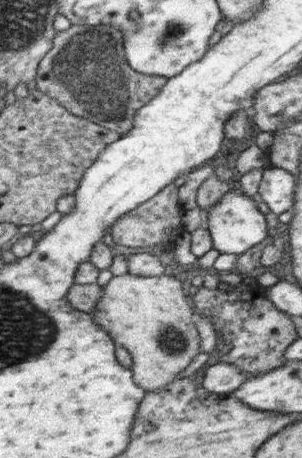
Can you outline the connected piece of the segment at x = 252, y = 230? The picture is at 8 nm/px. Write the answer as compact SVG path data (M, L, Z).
M240 189L229 190L211 209L205 226L210 228L213 234L214 249L220 253L239 254L253 249L263 240L269 237L269 228L267 228L267 219L265 214L261 213L255 197L242 193Z

